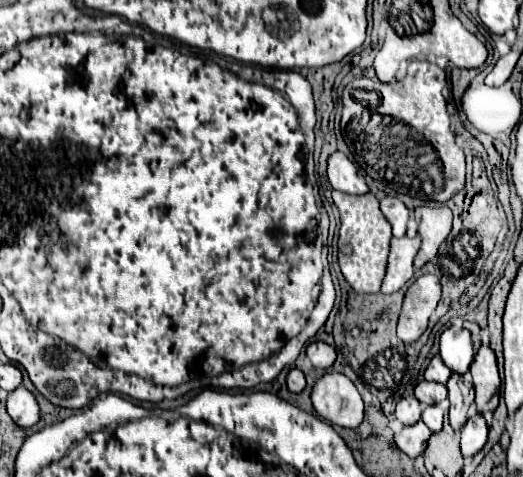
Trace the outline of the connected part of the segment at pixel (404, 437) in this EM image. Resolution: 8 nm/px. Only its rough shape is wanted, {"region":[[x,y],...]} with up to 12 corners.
{"region":[[422,421],[404,427],[394,441],[416,459],[426,451],[430,429]]}

